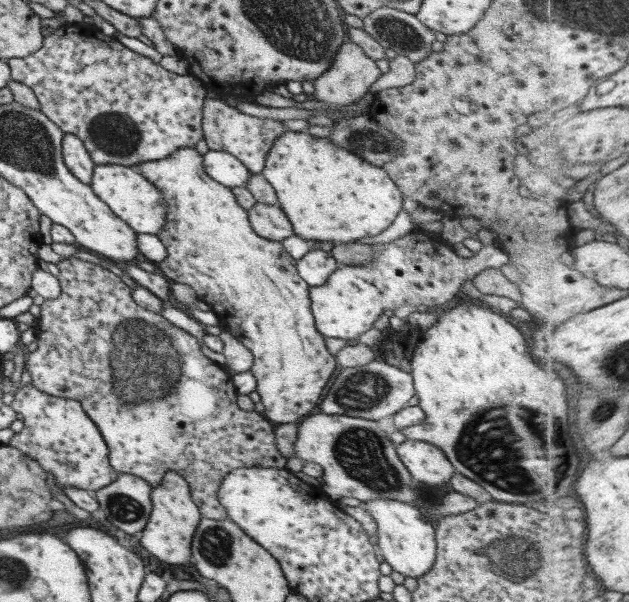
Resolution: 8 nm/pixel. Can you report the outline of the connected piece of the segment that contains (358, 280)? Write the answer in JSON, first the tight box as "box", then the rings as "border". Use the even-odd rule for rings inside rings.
{"box":[308,204,508,340],"border":[[[418,204],[409,216],[412,224],[411,230],[402,238],[395,238],[388,244],[373,244],[372,259],[368,265],[339,264],[323,284],[308,288],[310,311],[319,334],[327,338],[343,338],[343,340],[357,338],[359,334],[367,332],[372,327],[373,322],[377,320],[377,317],[381,316],[385,310],[394,311],[395,308],[407,304],[415,306],[423,304],[427,308],[445,304],[457,294],[465,280],[472,279],[484,269],[499,269],[502,265],[508,264],[506,252],[499,248],[497,243],[482,245],[480,250],[473,253],[472,257],[462,258],[455,255],[452,248],[439,237],[432,237],[431,232],[423,228],[423,224],[441,220],[442,214],[436,207],[426,207]]]}

